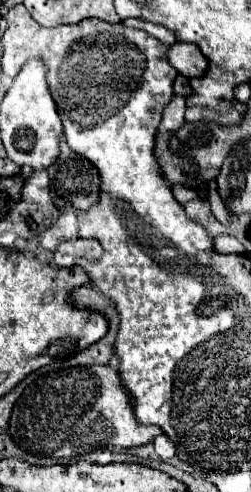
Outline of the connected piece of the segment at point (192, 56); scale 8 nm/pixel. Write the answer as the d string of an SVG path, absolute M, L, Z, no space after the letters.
M179 41L171 44L167 50L167 58L171 66L187 78L199 76L207 68L207 60L203 58L201 50L195 44L183 44Z

